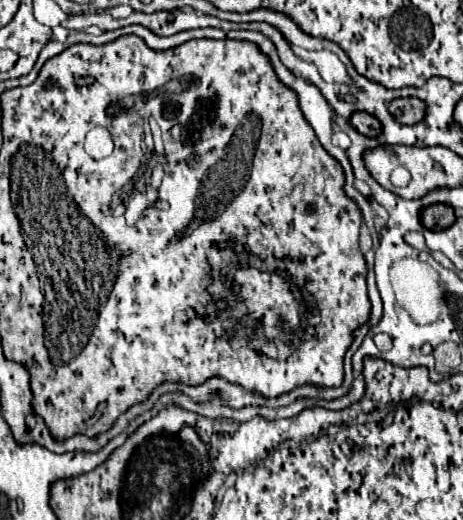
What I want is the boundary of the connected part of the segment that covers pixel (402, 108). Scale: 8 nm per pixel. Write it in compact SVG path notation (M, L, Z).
M406 97L406 99L394 99L394 101L388 105L388 111L390 111L390 115L392 115L398 123L414 125L414 123L418 123L418 121L424 117L426 105L424 105L424 101L420 101L420 99Z

